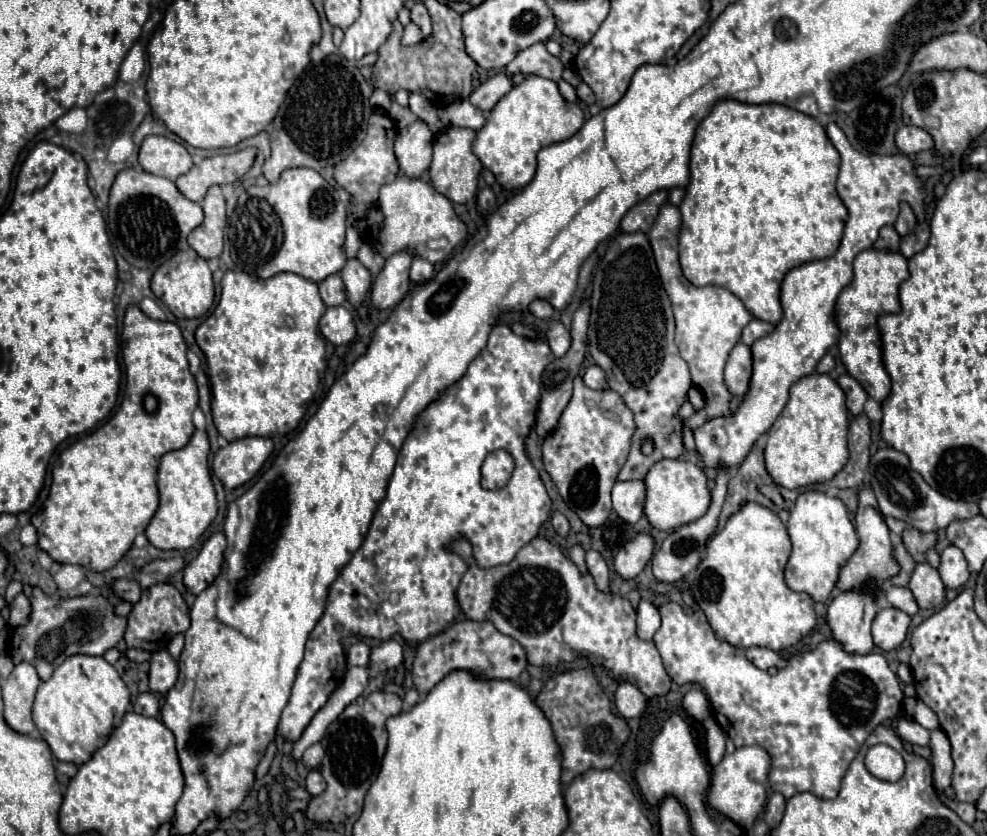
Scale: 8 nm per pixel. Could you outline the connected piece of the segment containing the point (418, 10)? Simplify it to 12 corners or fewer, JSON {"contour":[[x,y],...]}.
{"contour":[[423,2],[411,8],[411,20],[421,26],[425,38],[431,34],[431,18]]}

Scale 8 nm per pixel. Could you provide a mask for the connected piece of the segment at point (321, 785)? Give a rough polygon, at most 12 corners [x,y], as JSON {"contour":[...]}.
{"contour":[[311,770],[307,776],[307,792],[319,796],[325,792],[323,776],[319,770]]}

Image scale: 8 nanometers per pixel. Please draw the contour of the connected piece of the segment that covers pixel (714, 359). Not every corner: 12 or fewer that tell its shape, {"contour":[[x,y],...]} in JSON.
{"contour":[[663,204],[649,236],[677,322],[675,344],[704,408],[729,414],[723,366],[753,316],[677,260],[681,214]]}

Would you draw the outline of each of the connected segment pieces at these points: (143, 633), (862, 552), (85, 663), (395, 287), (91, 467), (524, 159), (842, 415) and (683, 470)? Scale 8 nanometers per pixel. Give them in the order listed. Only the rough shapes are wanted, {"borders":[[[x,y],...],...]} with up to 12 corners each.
{"borders":[[[155,584],[127,616],[127,648],[165,650],[189,628],[181,592]],[[871,486],[859,490],[859,548],[841,568],[839,590],[899,572],[889,528]],[[75,654],[39,684],[33,722],[55,758],[83,764],[121,722],[129,690]],[[413,254],[385,260],[371,286],[375,310],[393,308],[409,292]],[[123,320],[125,398],[63,450],[31,523],[113,568],[153,518],[197,386],[173,322]],[[537,74],[489,112],[473,152],[503,188],[535,178],[537,152],[583,110]],[[795,382],[765,468],[781,488],[831,480],[849,458],[845,394]],[[687,460],[645,476],[645,516],[657,530],[701,518],[707,476]]]}

